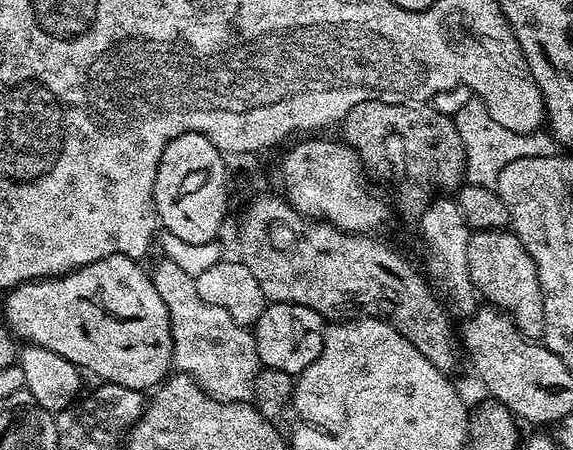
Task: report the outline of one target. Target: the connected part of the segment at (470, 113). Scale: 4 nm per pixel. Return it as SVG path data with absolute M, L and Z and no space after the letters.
M471 98L457 111L453 117L457 125L457 133L461 136L466 155L466 182L478 187L492 187L501 170L510 162L527 156L553 156L557 153L554 138L545 131L533 134L514 133L505 125L498 124L490 116L487 106L479 99Z

